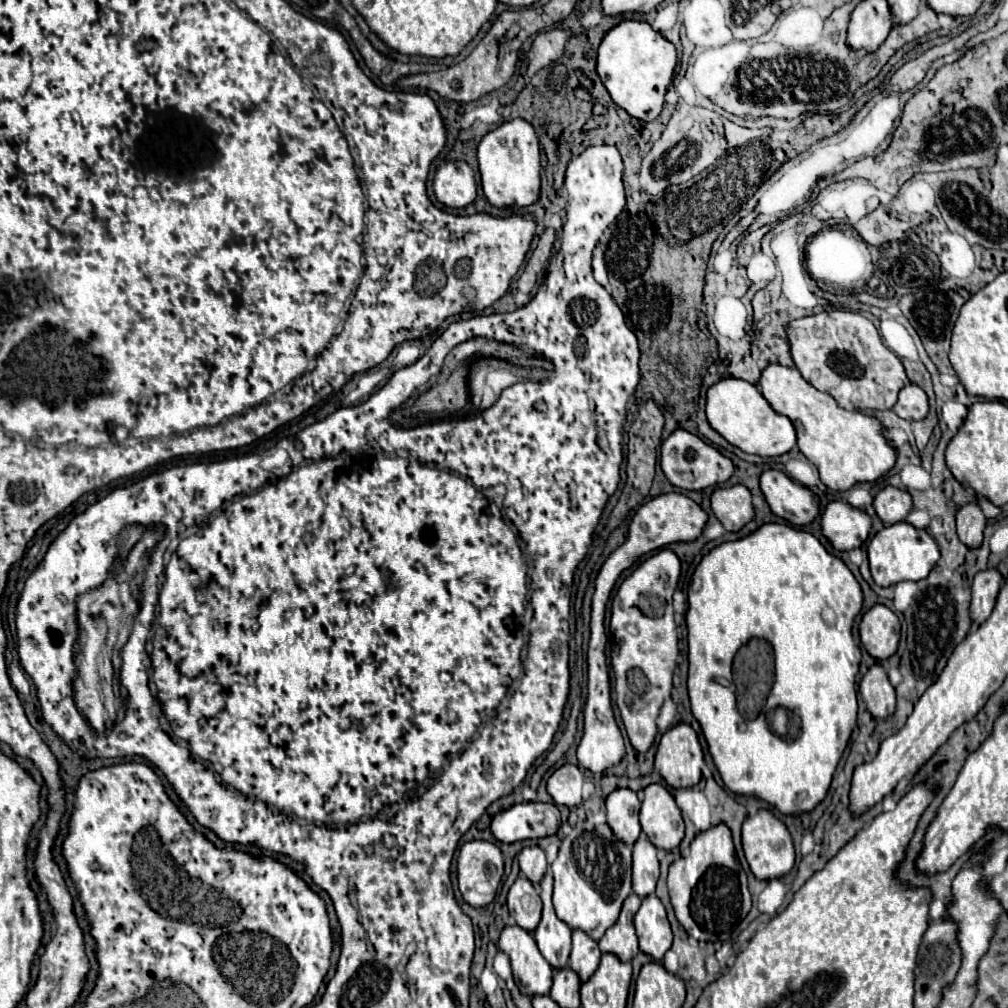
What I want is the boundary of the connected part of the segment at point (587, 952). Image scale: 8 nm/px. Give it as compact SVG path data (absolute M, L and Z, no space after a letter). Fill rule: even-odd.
M574 930L572 934L572 954L568 960L568 966L578 972L580 980L588 980L600 962L600 948L594 938L590 938L584 930Z

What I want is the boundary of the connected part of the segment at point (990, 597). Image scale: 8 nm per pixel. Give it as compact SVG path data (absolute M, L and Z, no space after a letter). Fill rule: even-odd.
M984 570L978 572L972 584L972 604L970 604L970 620L972 626L980 626L992 612L996 604L996 596L1000 590L1002 576L1000 572L994 570Z

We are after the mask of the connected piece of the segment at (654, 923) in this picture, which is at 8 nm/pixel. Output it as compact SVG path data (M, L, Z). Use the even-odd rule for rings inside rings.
M650 894L642 900L642 906L634 916L634 924L636 924L640 950L652 956L656 962L660 962L664 952L672 944L672 932L664 904L656 894Z

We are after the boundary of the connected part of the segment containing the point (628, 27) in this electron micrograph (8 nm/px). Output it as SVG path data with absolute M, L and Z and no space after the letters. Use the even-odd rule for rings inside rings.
M622 20L602 40L598 48L598 76L602 78L612 100L630 116L650 122L658 118L664 106L664 94L676 68L676 48L648 22Z

